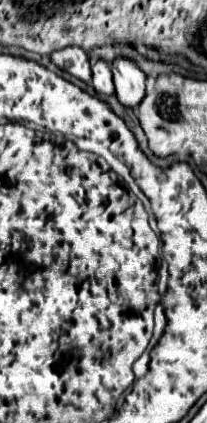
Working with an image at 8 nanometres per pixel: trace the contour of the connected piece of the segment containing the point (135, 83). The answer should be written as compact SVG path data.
M118 55L110 63L110 69L114 73L114 85L116 85L116 95L120 103L128 107L136 107L144 97L144 89L146 89L144 71L136 65L134 59L128 59L122 55Z

